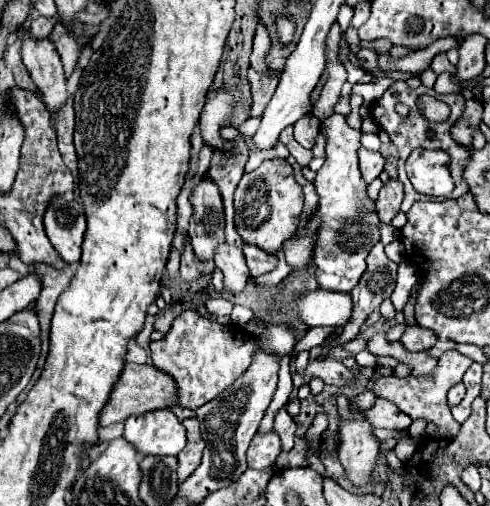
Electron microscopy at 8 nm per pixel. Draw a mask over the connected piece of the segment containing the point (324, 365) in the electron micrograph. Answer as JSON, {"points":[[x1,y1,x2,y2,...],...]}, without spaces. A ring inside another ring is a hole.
{"points":[[316,358,316,360,310,360,308,362,308,368,306,368,306,374,300,376,300,374,292,374,292,380,294,380,294,386,302,386,302,384,308,384,310,378,322,378,326,384,334,384,334,386,352,386,356,382,356,374,352,370,348,370,342,362,334,360,334,358]]}

